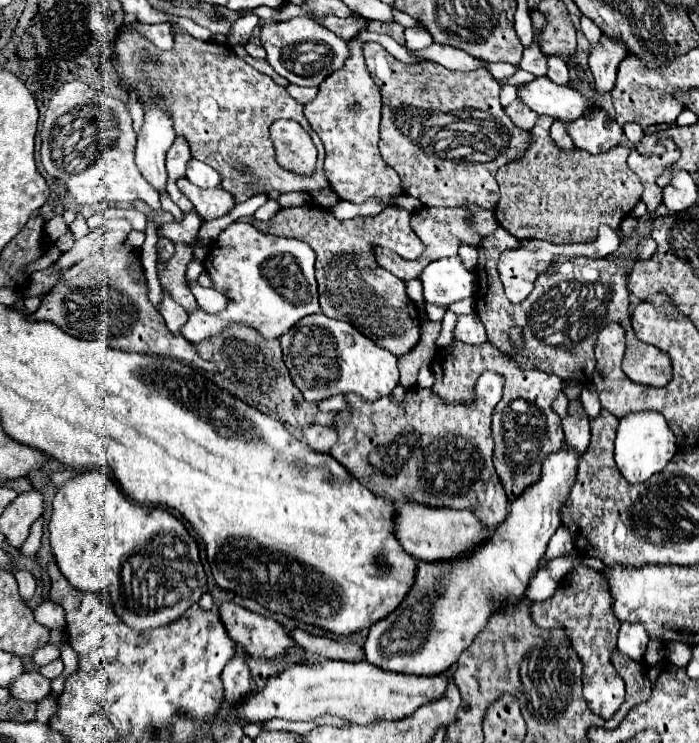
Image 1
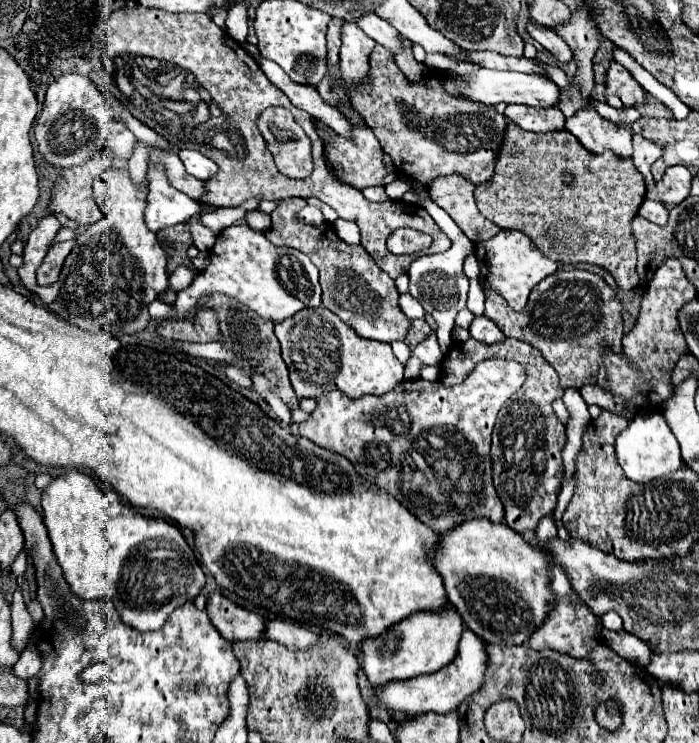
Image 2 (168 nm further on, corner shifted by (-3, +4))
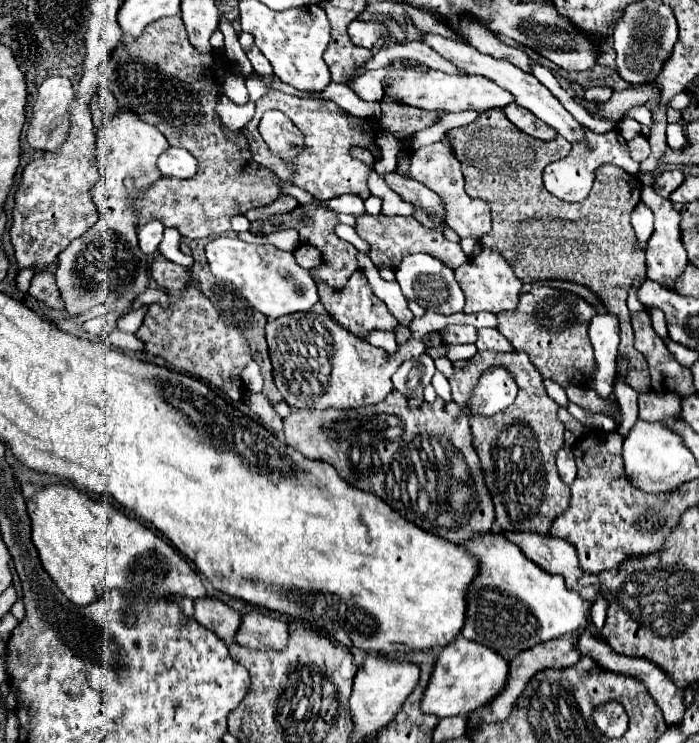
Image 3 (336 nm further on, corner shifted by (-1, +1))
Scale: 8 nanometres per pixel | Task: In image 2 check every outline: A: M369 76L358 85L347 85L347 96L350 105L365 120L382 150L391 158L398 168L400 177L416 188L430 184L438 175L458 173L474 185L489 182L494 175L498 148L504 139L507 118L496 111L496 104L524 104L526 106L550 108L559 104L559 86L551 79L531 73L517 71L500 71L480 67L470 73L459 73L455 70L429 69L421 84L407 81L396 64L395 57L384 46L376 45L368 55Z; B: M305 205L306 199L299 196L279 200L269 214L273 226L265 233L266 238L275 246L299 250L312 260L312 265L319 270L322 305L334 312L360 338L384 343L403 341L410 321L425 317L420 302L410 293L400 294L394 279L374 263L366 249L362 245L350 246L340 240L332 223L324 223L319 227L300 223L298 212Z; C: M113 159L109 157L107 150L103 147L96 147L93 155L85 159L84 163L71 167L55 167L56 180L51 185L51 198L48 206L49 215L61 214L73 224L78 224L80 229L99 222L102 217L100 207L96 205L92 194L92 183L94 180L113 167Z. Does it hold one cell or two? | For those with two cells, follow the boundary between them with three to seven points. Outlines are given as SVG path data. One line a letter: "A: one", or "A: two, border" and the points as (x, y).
A: two, border (429, 73), (435, 73), (443, 88), (455, 96), (478, 104), (494, 106)
B: two, border (400, 294), (397, 298), (397, 305), (411, 320)
C: one

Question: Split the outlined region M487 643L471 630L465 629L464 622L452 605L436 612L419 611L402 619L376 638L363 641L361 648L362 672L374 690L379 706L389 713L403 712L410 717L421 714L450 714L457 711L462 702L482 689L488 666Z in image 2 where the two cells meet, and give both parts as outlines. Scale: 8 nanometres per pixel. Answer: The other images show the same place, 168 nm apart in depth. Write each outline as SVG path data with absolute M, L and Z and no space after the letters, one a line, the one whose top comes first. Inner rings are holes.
M447 605L441 611L416 612L387 628L380 636L364 640L361 667L370 688L383 689L390 682L408 681L444 668L456 657L459 639L464 630L464 622L456 609Z
M465 629L460 636L456 657L432 674L422 675L408 681L390 682L383 689L375 689L379 706L389 713L403 712L410 717L421 714L450 714L457 711L462 702L467 701L475 692L482 689L488 666L487 643L478 638L471 630Z

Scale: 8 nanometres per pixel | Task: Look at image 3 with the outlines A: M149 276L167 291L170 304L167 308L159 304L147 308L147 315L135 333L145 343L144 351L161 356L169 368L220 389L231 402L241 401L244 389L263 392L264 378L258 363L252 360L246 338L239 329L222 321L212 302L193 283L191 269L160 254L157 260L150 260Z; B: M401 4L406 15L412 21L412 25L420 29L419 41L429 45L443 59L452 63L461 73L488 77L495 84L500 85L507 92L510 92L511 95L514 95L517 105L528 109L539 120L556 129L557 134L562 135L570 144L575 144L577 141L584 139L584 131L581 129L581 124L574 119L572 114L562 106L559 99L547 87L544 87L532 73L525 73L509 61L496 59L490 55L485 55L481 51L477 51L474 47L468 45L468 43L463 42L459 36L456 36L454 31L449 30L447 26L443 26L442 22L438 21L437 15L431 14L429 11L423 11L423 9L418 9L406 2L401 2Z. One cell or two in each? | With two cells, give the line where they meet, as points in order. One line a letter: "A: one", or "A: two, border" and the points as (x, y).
A: two, border (251, 359), (240, 371), (240, 378), (244, 388)
B: two, border (420, 32), (433, 32), (460, 40)

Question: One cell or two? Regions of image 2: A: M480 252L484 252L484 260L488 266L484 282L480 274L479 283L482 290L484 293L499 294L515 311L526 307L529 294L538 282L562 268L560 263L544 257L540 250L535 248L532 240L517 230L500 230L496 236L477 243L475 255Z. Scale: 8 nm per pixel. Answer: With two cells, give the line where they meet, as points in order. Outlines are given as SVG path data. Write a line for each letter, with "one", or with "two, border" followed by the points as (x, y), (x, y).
A: one

